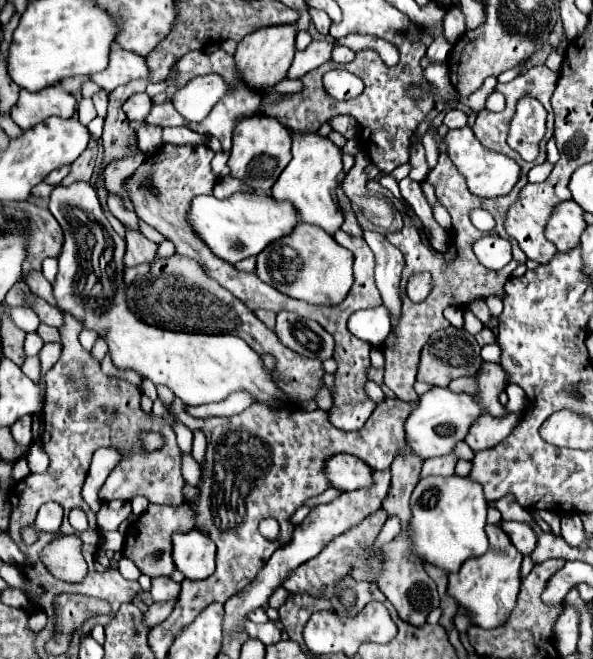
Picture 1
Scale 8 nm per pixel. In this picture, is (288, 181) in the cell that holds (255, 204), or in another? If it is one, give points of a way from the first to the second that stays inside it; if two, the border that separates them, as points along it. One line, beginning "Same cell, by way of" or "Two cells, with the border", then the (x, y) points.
Two cells, with the border (269, 194), (272, 196), (272, 199), (275, 199), (276, 201), (290, 202), (292, 204), (292, 207), (296, 210), (297, 216), (300, 218), (300, 222)

